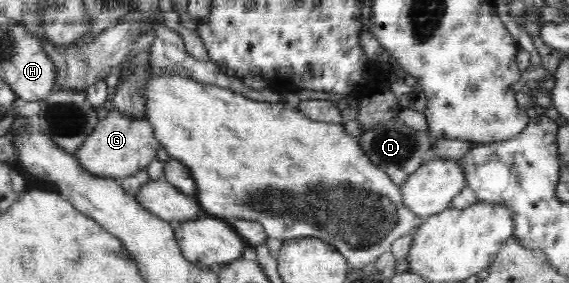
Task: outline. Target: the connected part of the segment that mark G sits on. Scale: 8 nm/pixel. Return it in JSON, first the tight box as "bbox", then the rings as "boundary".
{"bbox":[74,110,159,180],"boundary":[[[112,110],[104,119],[99,119],[98,126],[74,155],[87,172],[98,177],[119,180],[147,170],[152,160],[156,159],[159,147],[159,142],[154,137],[154,127],[146,116],[134,119]]]}

